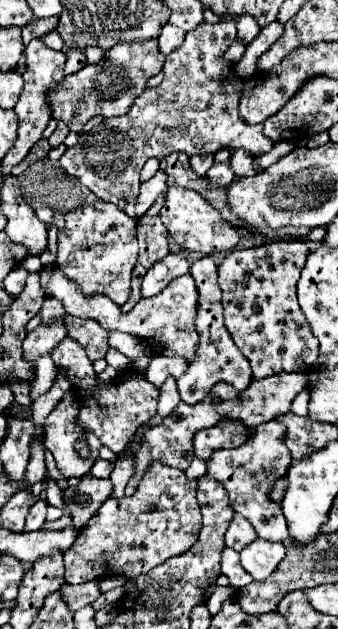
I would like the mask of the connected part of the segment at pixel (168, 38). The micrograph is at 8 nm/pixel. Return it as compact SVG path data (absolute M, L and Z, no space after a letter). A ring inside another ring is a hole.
M167 23L167 25L163 27L161 35L159 35L159 51L161 51L163 55L173 53L173 51L183 43L183 37L185 37L183 29L173 27L173 25Z

